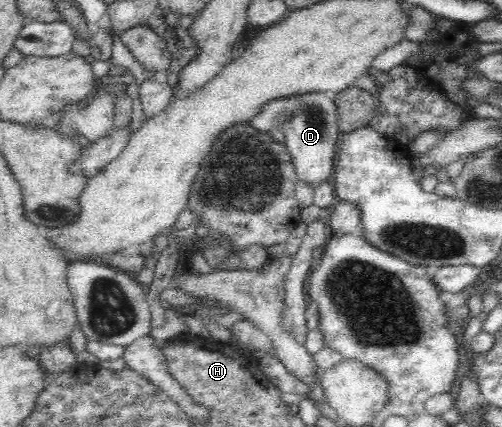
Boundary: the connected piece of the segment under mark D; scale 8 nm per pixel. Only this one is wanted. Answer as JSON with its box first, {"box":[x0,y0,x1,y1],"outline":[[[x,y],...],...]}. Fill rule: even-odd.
{"box":[249,91,342,187],"outline":[[[310,91],[270,99],[260,105],[249,122],[262,132],[269,132],[270,129],[281,130],[285,137],[283,143],[291,155],[300,181],[309,182],[315,187],[332,174],[337,138],[342,133],[339,129],[338,111],[331,94]],[[283,113],[288,115],[286,120],[283,120]]]}

